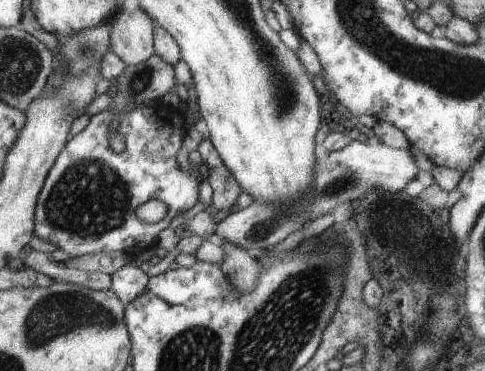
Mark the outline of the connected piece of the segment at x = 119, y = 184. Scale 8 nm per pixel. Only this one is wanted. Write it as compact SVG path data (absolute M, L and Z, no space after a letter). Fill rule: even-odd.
M151 103L121 114L118 118L120 124L115 128L125 140L125 149L120 154L110 146L112 119L110 112L102 111L90 117L84 130L70 137L56 162L50 167L37 198L33 233L56 244L58 249L64 250L71 257L154 247L157 245L158 234L169 226L172 218L190 210L199 200L198 188L203 181L196 165L191 164L192 172L185 172L176 161L176 155L188 131L186 119L178 108ZM152 199L162 200L167 211L162 220L149 225L138 220L134 211Z

